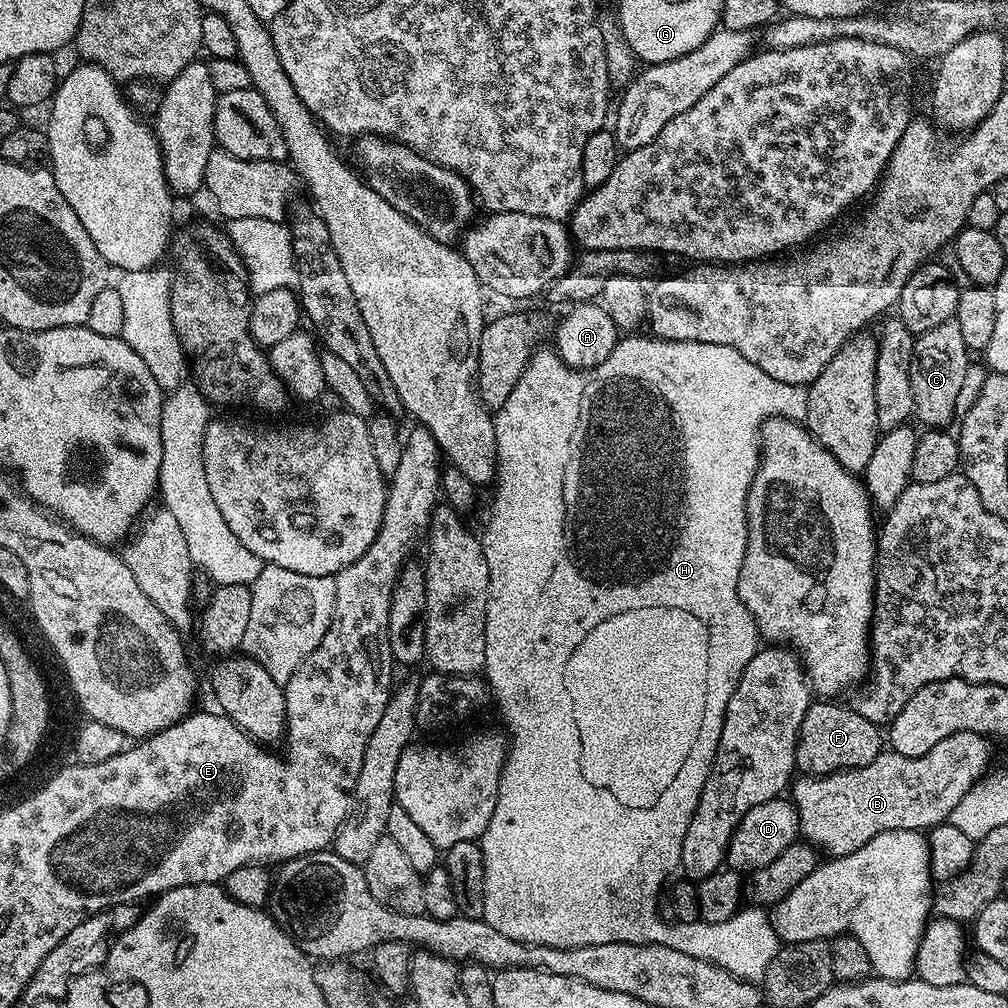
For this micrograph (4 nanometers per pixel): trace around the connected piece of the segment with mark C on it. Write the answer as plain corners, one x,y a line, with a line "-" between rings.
954,318
942,322
942,326
934,326
934,330
926,330
915,337
910,362
910,390
914,398
914,416
917,421
920,419
929,429
944,430
949,427
948,423
952,419
957,419
956,403
969,363
970,353
966,342
962,342
962,330

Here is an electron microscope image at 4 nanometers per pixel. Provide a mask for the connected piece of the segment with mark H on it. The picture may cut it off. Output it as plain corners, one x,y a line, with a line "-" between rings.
640,334
625,335
617,344
616,350
610,354
610,358
606,358
606,362
602,362
597,368
587,370
572,368
560,357
560,353
551,347
548,347
549,349
543,348
543,346
537,347
532,353
531,360
528,361
522,378
518,378
514,390
510,390
510,398
506,398
506,402
494,416
499,483
495,485
495,488
497,487
496,501
492,504
492,521
489,522
484,536
482,532
484,553
490,570
488,605
486,606
484,672
486,673
486,683
491,695
494,700
500,703
500,712
504,715
504,720
508,723
512,736
510,735
508,759
504,761
504,769
498,782
498,798
494,806
494,814
490,818
490,826
486,826
486,830
481,834
478,841
486,866
486,894
484,895
484,915
482,919
490,926
494,926
501,934
506,934
506,938
524,940
528,944
537,944
538,946
581,948
582,946
605,944
606,942
670,946
674,950
682,950
682,954
690,954
694,958
706,961
708,964
716,964
717,967
724,968
725,971
736,976
739,980
760,982
763,981
770,962
774,959
782,944
772,925
771,915
763,907
748,906
748,909
745,907
743,910
738,911
732,919
721,924
707,924
705,922
695,924
668,923
660,917
659,907
662,903
660,887
667,882
668,875
672,871
677,871
680,868
682,842
688,833
690,818
696,813
696,807
700,801
700,796
704,792
708,776
712,773
712,763
716,761
716,751
722,738
722,726
724,725
724,716
728,712
728,703
734,694
736,684
746,670
746,666
752,663
753,658
758,655
756,623
750,614
750,610
746,610
746,606
740,600
738,578
740,577
742,562
748,546
748,491
752,485
752,480
756,477
756,472
760,469
764,421
769,418
787,418
799,421
806,414
808,390
807,387
799,384
787,384
770,378
770,374
758,370
758,366
754,366
754,362
746,362
746,358
742,358
742,354
738,354
738,350
734,350
730,346
699,344
693,340
662,340
653,338
648,334
645,334
645,336
636,335

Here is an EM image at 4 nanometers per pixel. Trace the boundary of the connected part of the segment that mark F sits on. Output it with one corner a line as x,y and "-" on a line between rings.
813,702
808,705
806,718
801,720
800,740
794,746
794,755
799,771
804,774
829,776
845,768
861,768
874,762
886,744
877,724
867,720
855,707
843,708
840,702

